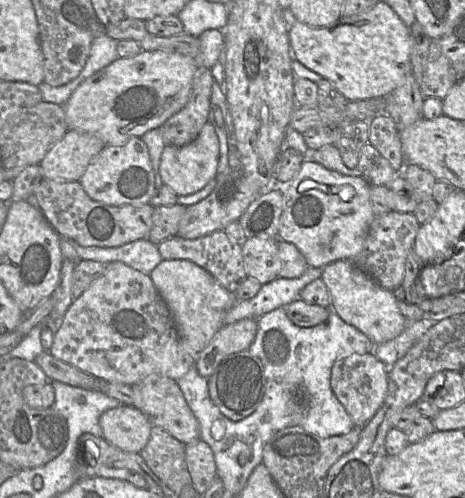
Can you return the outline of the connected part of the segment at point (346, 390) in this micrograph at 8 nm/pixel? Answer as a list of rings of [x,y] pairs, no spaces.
[[[373,353],[351,354],[337,360],[332,366],[331,389],[351,417],[354,426],[363,427],[382,406],[387,392],[386,366]]]

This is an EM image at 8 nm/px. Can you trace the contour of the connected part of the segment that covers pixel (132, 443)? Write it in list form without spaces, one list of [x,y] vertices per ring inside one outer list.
[[[129,405],[104,412],[99,425],[108,443],[131,453],[140,453],[145,448],[153,427],[146,415]]]

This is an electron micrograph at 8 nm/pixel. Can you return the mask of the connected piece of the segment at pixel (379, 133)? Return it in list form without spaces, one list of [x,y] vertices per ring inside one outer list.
[[[389,115],[376,116],[370,120],[369,143],[389,161],[395,171],[401,172],[403,170],[405,159],[399,130]]]

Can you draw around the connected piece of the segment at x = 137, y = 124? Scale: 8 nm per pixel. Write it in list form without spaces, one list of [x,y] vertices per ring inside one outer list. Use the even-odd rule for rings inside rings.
[[[209,29],[204,31],[198,38],[200,52],[195,57],[183,56],[165,50],[142,50],[133,57],[116,59],[85,79],[64,104],[68,128],[93,134],[99,137],[105,146],[123,145],[132,137],[141,137],[147,131],[159,128],[187,103],[194,74],[199,68],[210,69],[216,62],[225,65],[223,30]]]

